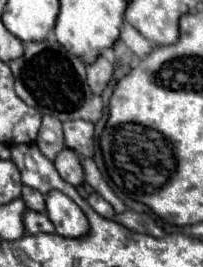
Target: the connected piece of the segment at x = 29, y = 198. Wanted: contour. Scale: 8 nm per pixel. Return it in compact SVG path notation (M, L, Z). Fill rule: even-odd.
M22 186L22 200L26 204L28 210L34 210L34 212L46 212L46 206L44 206L44 196L30 188L30 186Z

